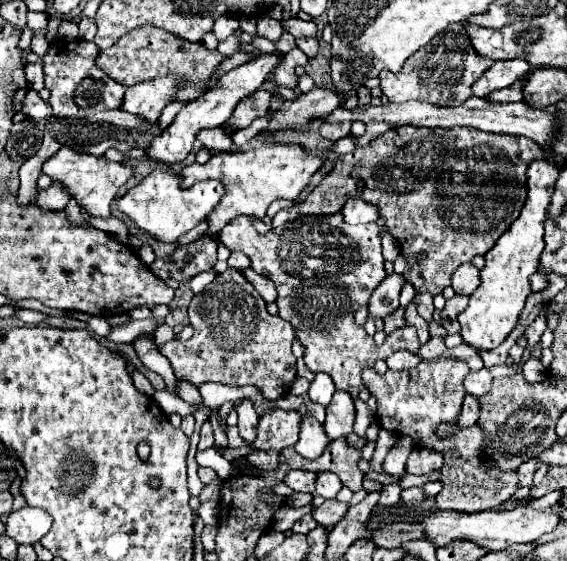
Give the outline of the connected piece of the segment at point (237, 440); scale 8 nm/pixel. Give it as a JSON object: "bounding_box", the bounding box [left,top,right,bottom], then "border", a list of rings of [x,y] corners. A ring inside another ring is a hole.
{"bounding_box":[228,427,250,449],"border":[[[230,427],[228,429],[228,447],[232,449],[238,449],[238,447],[250,447],[250,443],[246,443],[240,433],[238,433],[238,427]]]}

